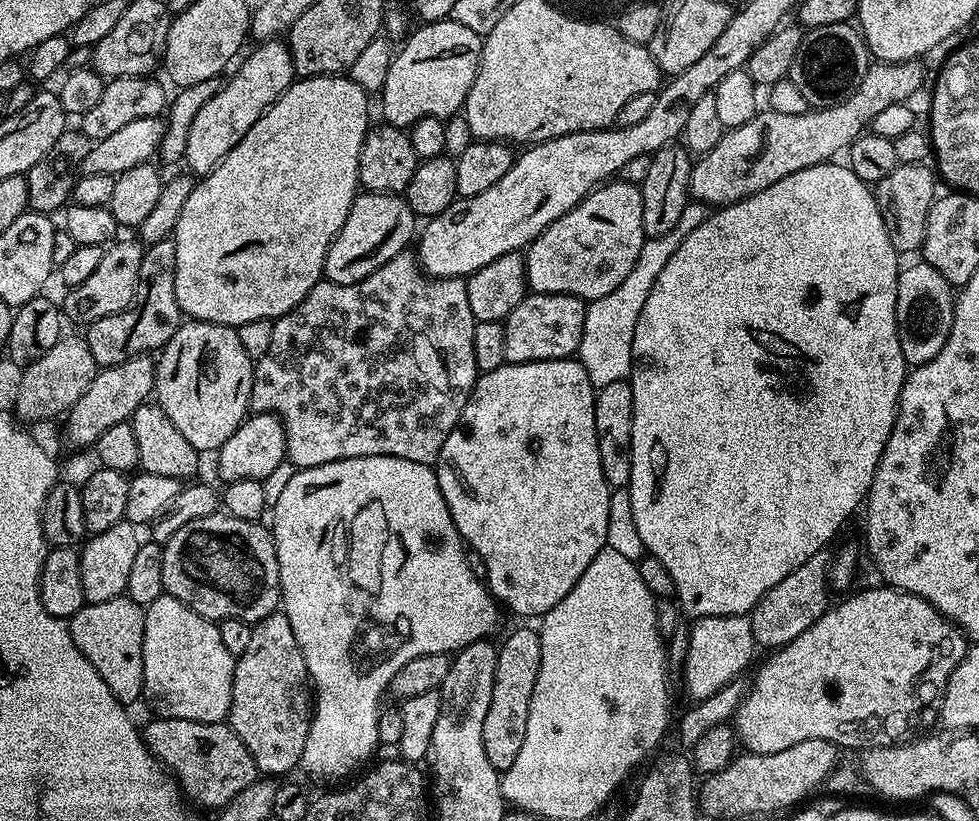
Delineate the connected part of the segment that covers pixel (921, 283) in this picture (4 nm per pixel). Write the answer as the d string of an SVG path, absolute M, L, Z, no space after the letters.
M923 262L904 264L898 278L898 294L896 295L896 325L898 326L898 342L902 346L904 363L908 366L925 364L946 346L946 338L950 338L950 330L954 322L956 296L954 286L934 266Z

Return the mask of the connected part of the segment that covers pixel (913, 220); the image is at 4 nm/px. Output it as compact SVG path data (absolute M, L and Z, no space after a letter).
M898 163L890 174L874 184L876 205L882 214L882 222L886 222L886 234L890 234L890 242L897 254L919 253L923 249L926 218L930 214L932 201L938 196L936 184L938 185L937 173L927 163Z

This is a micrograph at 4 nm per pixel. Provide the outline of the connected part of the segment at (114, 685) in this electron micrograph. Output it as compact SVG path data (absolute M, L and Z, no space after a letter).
M127 595L110 598L110 602L85 603L78 614L74 614L67 621L70 638L74 638L74 646L82 650L82 654L102 674L102 682L110 686L110 694L118 698L118 702L125 706L132 706L136 699L144 696L144 667L142 666L142 634L144 633L144 608L128 599Z

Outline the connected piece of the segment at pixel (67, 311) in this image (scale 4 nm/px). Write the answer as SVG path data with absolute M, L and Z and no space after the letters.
M117 239L107 245L102 254L102 262L98 262L98 270L86 278L86 282L69 287L68 297L62 300L62 312L76 324L87 326L98 322L98 318L106 318L110 314L124 312L132 304L136 296L140 271L142 270L142 258L144 257L145 245L139 239Z

